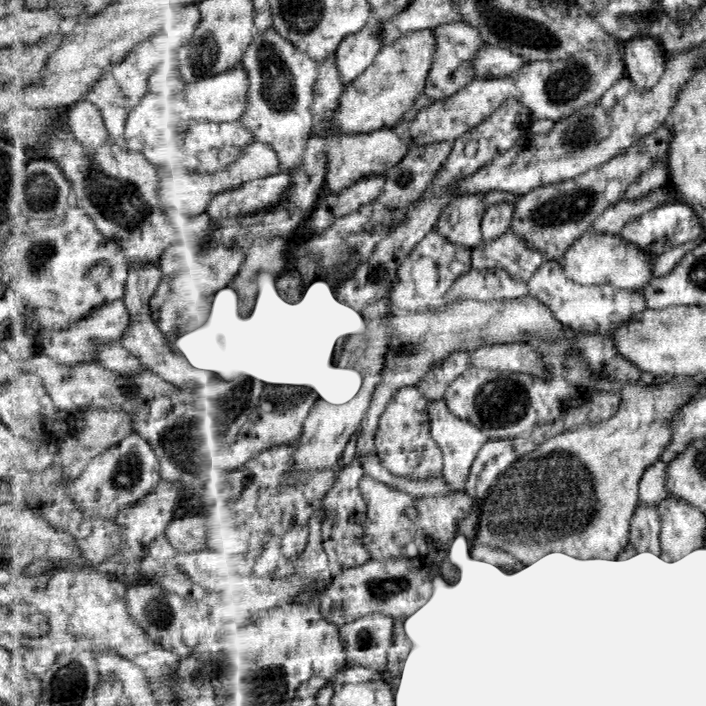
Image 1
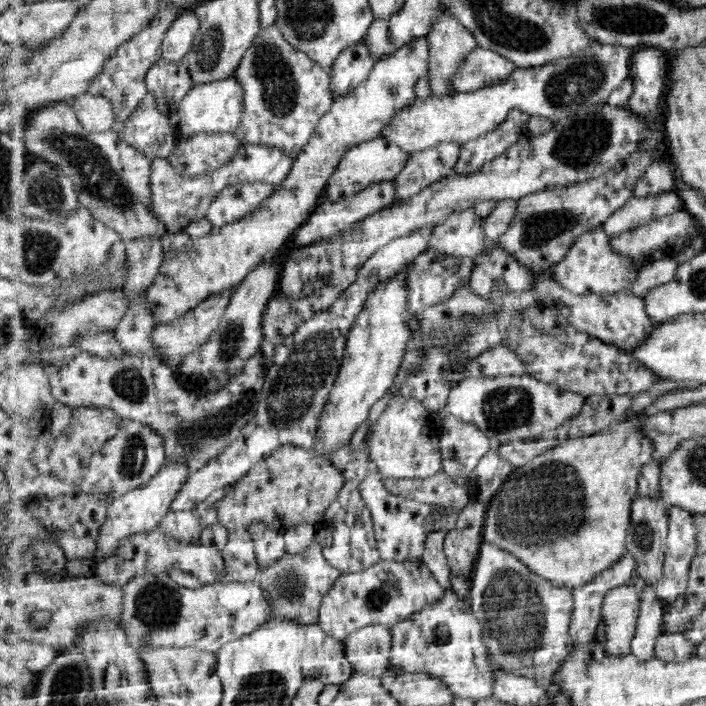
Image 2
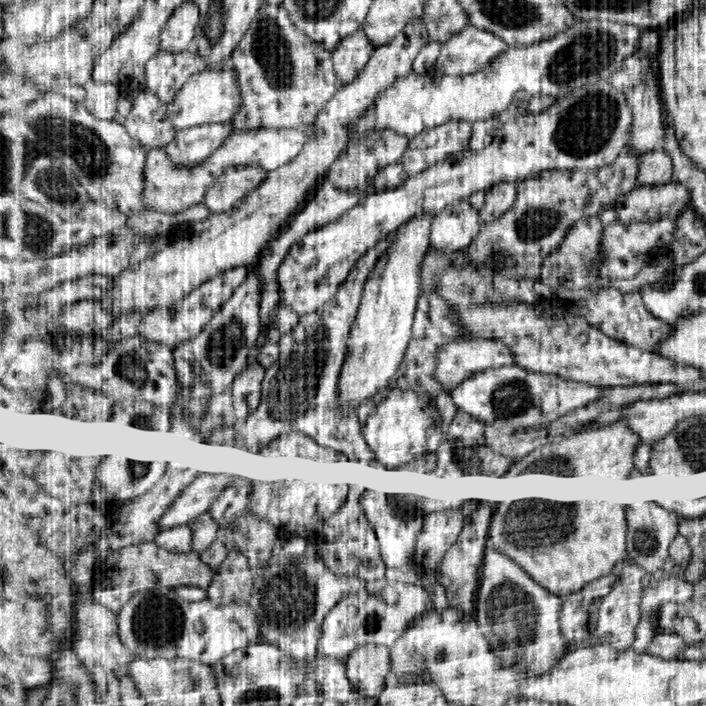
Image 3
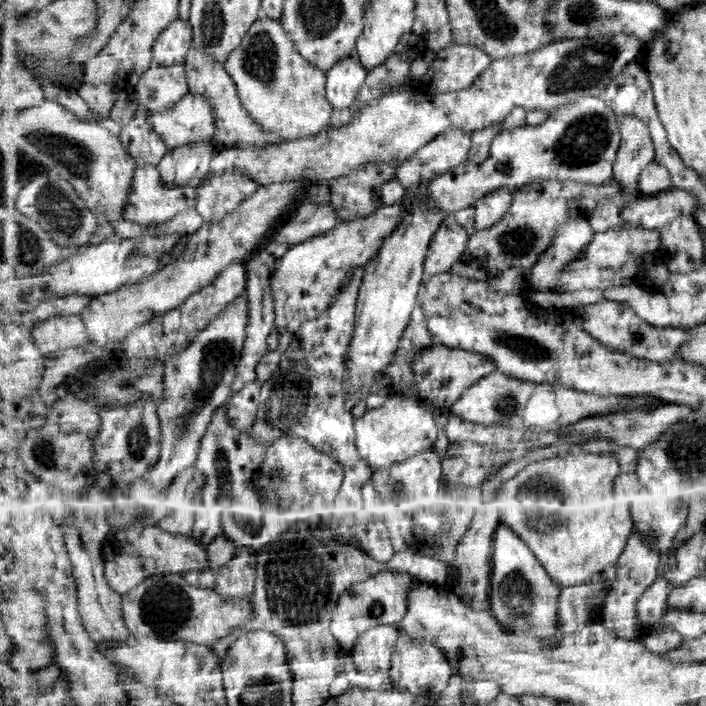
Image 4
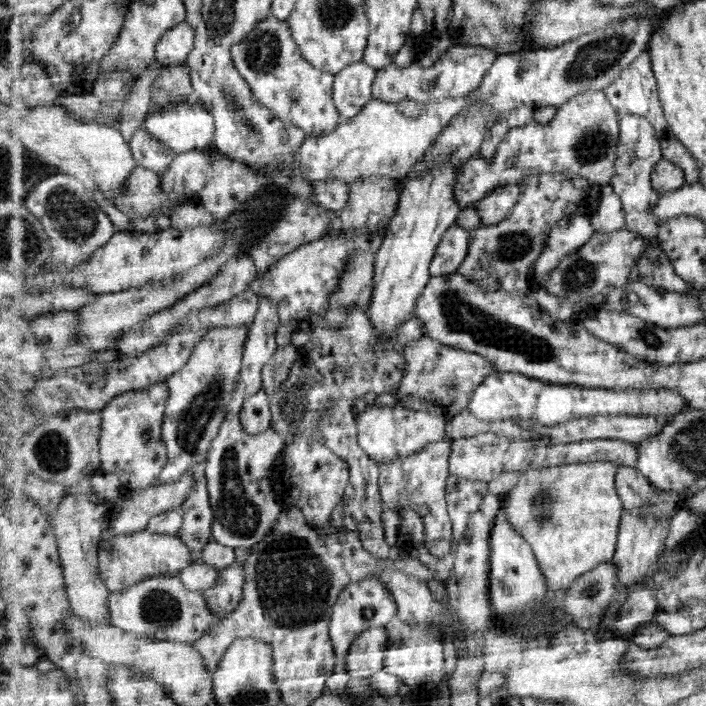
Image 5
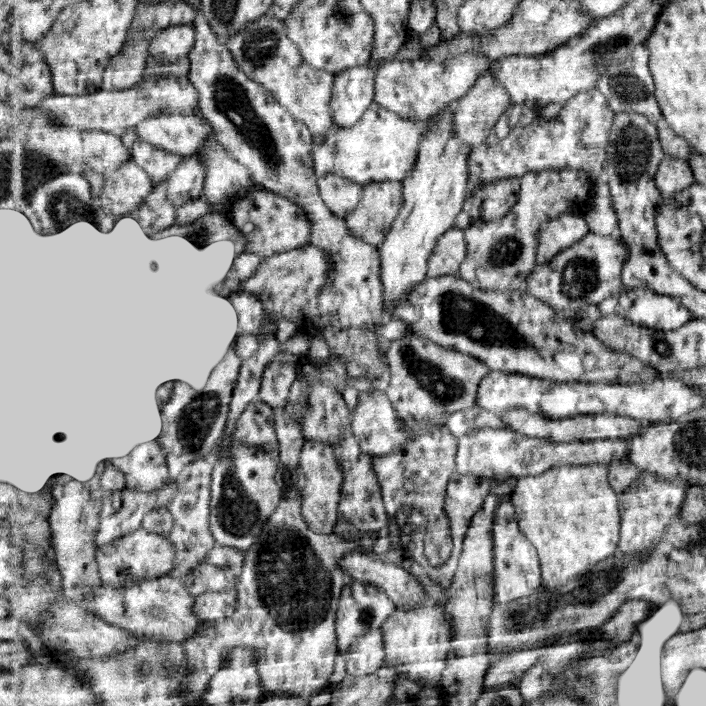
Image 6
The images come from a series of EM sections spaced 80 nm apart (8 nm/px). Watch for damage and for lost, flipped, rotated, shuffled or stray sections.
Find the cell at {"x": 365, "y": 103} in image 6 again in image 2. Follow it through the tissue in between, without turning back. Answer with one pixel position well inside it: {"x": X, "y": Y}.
{"x": 355, "y": 66}

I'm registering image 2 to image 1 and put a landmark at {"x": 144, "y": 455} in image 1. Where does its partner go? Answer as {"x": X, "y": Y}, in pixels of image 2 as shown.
{"x": 143, "y": 449}

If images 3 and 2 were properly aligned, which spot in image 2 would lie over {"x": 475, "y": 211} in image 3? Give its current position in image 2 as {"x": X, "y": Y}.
{"x": 474, "y": 225}

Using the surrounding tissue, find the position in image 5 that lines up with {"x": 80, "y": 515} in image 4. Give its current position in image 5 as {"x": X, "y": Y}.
{"x": 74, "y": 518}

